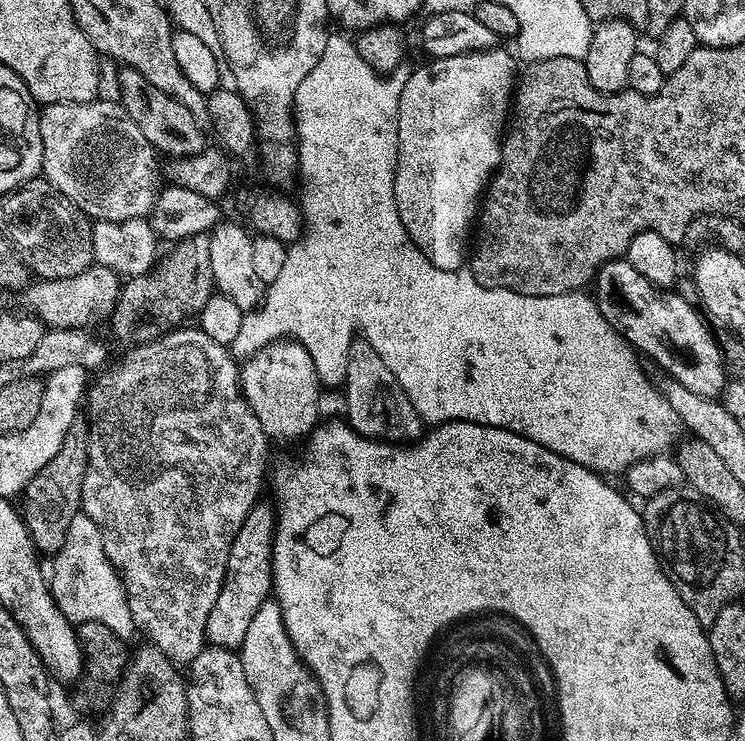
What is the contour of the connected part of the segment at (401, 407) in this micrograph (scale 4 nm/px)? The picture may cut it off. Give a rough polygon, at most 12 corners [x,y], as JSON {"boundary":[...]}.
{"boundary":[[353,340],[342,385],[346,423],[397,446],[425,435],[406,390]]}

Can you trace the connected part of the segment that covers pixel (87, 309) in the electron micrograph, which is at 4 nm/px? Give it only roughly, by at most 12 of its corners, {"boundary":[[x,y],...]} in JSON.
{"boundary":[[93,266],[37,279],[27,307],[48,328],[107,317],[121,277]]}

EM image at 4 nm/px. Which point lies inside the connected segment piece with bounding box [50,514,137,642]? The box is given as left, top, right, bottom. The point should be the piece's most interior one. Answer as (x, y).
(86, 586)

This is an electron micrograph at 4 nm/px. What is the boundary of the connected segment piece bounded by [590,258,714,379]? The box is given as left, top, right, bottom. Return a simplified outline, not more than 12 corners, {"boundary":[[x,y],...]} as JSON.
{"boundary":[[627,259],[596,271],[602,318],[671,379],[692,336],[714,334]]}

